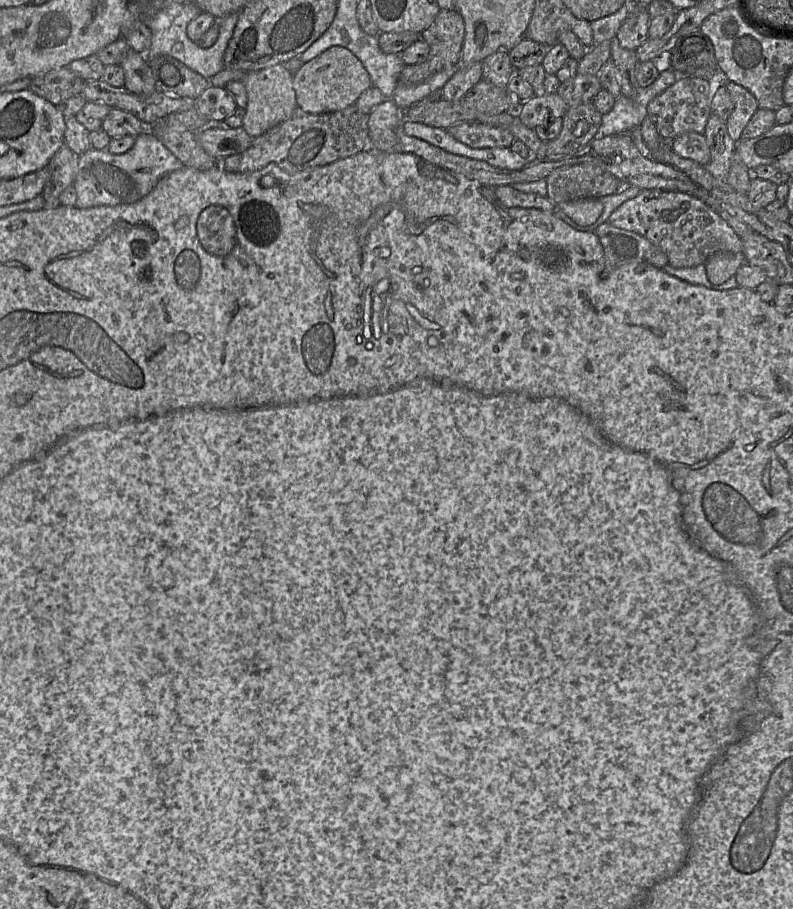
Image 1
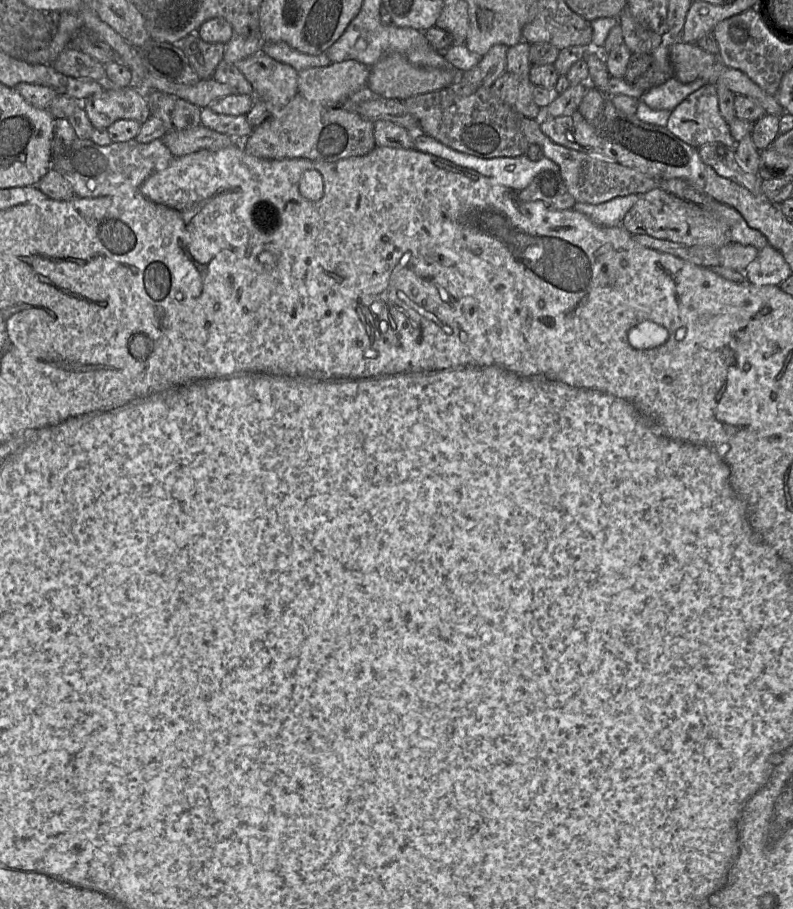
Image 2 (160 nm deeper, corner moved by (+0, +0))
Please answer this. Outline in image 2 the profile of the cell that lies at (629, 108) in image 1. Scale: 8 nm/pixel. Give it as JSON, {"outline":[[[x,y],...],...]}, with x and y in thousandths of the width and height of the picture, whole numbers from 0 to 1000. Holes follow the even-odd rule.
{"outline":[[[846,86],[839,91],[813,100],[806,111],[812,112],[823,121],[847,122],[870,103],[890,92],[890,89],[885,87],[879,87],[870,91],[860,91],[851,86]]]}

